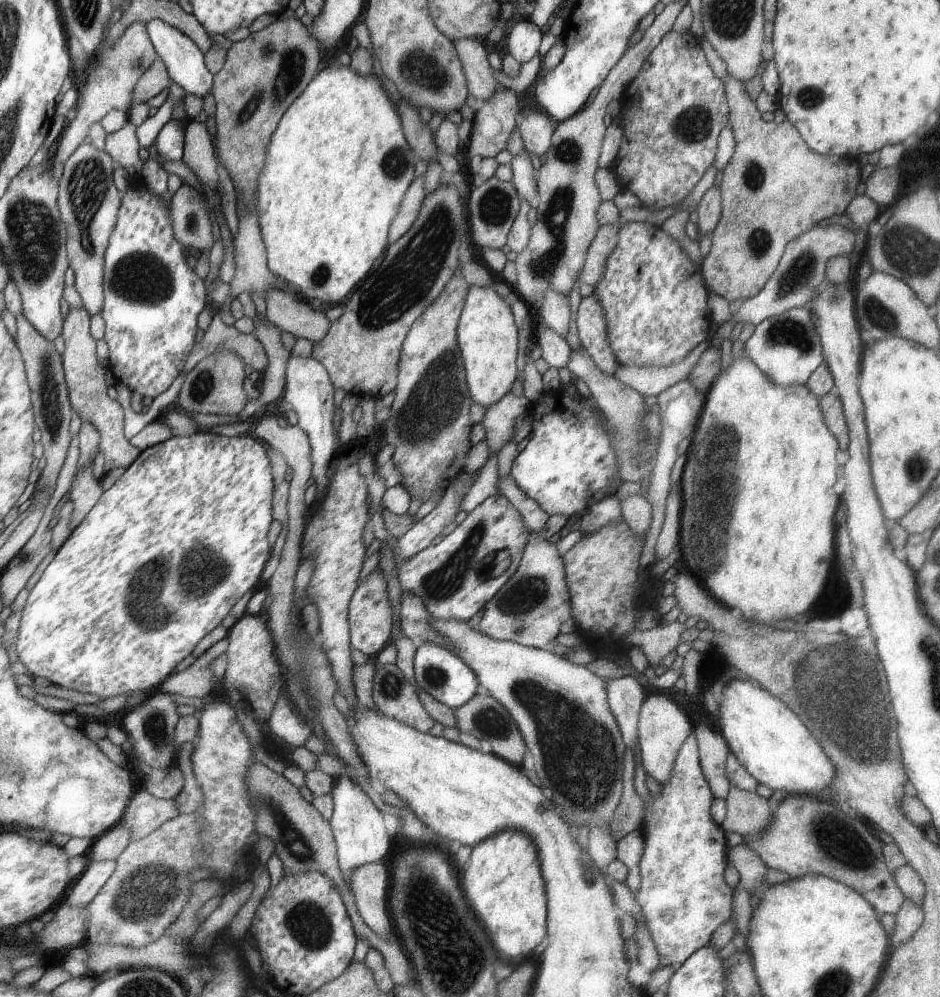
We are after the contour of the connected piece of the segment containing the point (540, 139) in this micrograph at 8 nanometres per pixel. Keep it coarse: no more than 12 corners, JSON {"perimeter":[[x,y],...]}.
{"perimeter":[[531,101],[519,116],[527,152],[544,157],[557,122]]}

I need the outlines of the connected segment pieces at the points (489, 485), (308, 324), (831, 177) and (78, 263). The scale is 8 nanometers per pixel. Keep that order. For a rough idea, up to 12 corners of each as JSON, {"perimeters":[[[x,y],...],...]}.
{"perimeters":[[[497,454],[481,469],[460,503],[470,513],[488,496],[499,496]],[[281,290],[266,296],[266,320],[296,339],[322,341],[324,312]],[[723,79],[737,143],[706,285],[746,301],[844,215],[852,156],[812,150]],[[82,144],[59,204],[83,306],[105,310],[122,193],[113,156]]]}

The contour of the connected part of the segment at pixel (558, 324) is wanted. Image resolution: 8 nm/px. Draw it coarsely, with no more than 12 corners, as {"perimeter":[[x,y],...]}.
{"perimeter":[[551,289],[539,310],[545,326],[561,338],[572,318],[568,297]]}

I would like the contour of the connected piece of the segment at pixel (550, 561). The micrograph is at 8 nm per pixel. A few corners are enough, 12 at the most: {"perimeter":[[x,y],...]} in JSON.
{"perimeter":[[531,537],[478,630],[543,649],[571,617],[563,558]]}

